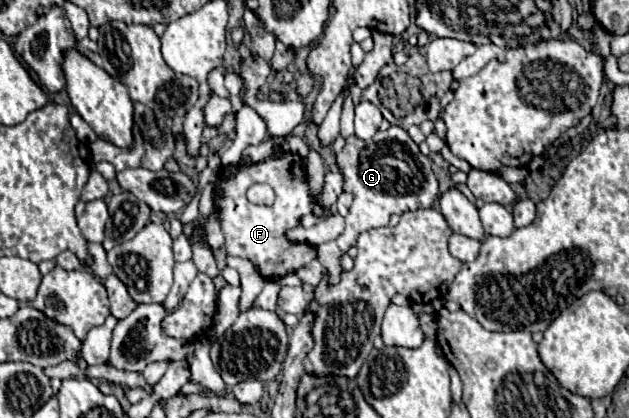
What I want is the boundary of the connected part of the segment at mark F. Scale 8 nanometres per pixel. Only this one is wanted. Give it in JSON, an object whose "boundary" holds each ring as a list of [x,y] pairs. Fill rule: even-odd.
{"boundary":[[[274,153],[272,159],[254,163],[250,167],[226,167],[220,173],[220,189],[218,189],[218,201],[216,207],[220,211],[220,223],[222,231],[226,237],[226,249],[230,255],[236,257],[246,257],[254,261],[258,273],[266,279],[278,279],[286,273],[294,273],[308,259],[316,259],[316,251],[308,243],[292,243],[286,235],[286,229],[292,229],[298,225],[300,217],[310,213],[310,191],[308,183],[304,177],[302,161],[298,155],[292,153]],[[254,183],[268,183],[274,193],[276,201],[272,207],[262,207],[262,205],[252,205],[246,199],[248,187]]]}

